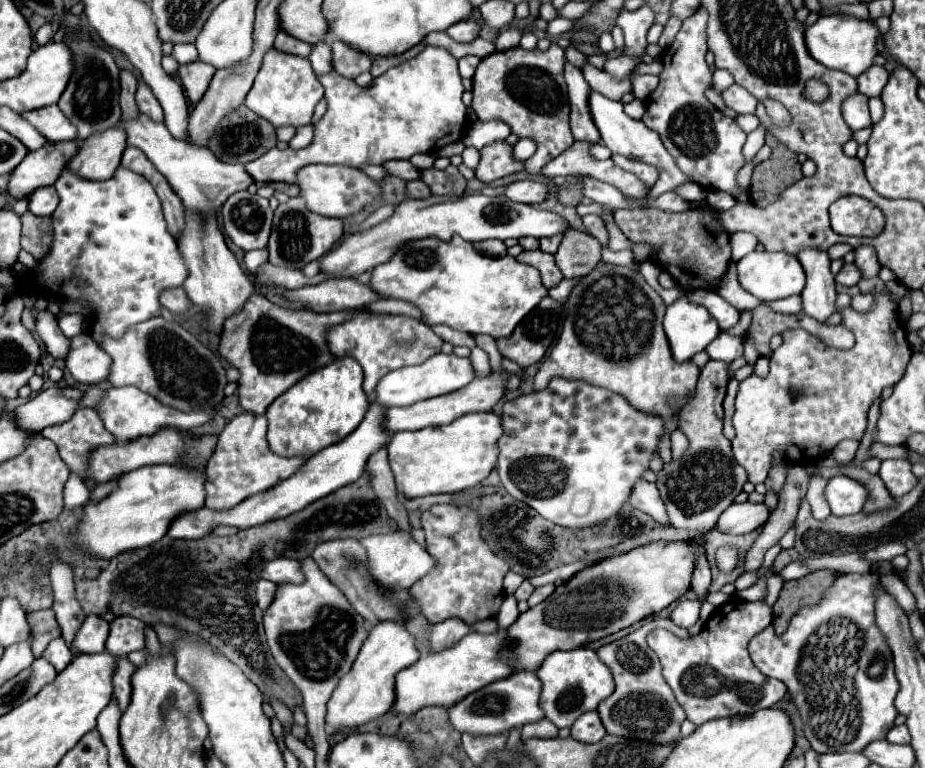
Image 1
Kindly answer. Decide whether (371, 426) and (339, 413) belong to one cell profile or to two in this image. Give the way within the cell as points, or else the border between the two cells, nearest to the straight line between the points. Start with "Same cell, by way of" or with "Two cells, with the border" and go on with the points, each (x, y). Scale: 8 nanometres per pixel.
Two cells, with the border (306, 461), (311, 456), (327, 448), (327, 446), (338, 444), (351, 432), (354, 432), (363, 421), (370, 403)

